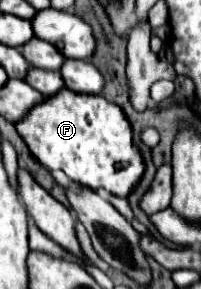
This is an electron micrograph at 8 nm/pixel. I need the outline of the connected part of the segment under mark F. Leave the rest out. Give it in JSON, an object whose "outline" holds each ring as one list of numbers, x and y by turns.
{"outline":[[64,89,64,93,60,93,60,97,54,99,46,99,44,105,36,105,36,109,24,119,20,121,20,125,16,125,18,133,22,135,22,139,26,141,30,153,50,171,62,171,66,173,66,177,74,183,80,183,88,189,106,189,108,193,116,195,116,197,128,197,136,185,142,181,146,165,142,159,140,149,134,145,134,131,132,131,132,123,126,119,124,111,114,105,108,103,102,95,80,95,80,93,72,93,70,89]]}

